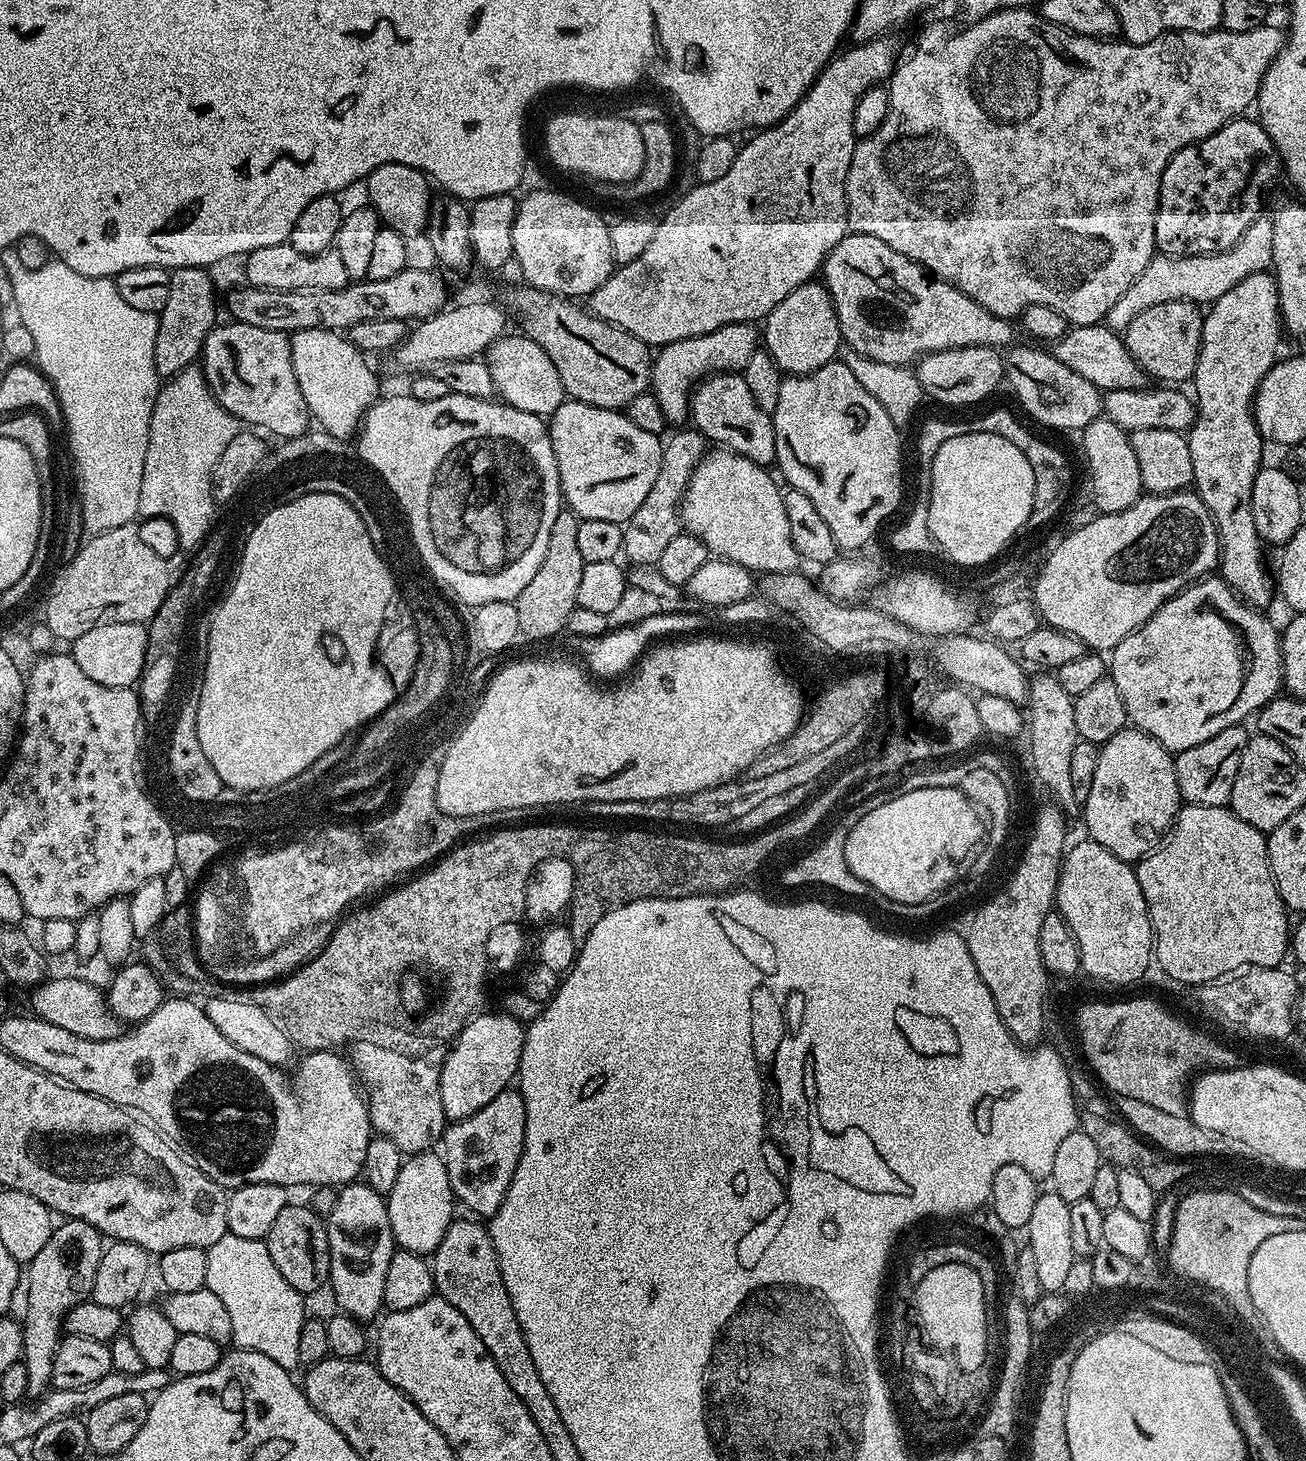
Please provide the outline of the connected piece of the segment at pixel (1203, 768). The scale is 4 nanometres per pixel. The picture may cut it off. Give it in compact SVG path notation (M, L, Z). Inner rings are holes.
M1235 724L1222 730L1222 734L1214 734L1214 738L1206 738L1206 742L1198 746L1190 746L1190 750L1175 753L1178 790L1184 804L1222 808L1231 801L1234 778L1250 739L1246 729L1244 724Z

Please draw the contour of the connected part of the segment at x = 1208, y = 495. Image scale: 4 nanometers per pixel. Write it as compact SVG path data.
M1267 271L1250 274L1242 282L1238 282L1228 293L1222 294L1207 309L1203 317L1201 330L1200 353L1194 375L1196 394L1194 403L1198 415L1192 427L1186 432L1190 448L1191 465L1193 466L1194 491L1202 498L1202 502L1210 510L1216 529L1220 531L1220 563L1219 575L1236 592L1245 604L1257 610L1267 609L1267 604L1274 598L1274 576L1264 565L1265 545L1258 530L1254 526L1252 513L1252 491L1254 478L1260 473L1266 441L1260 435L1256 420L1252 417L1252 401L1260 380L1272 369L1278 359L1276 347L1282 336L1282 317L1280 315L1280 299L1276 289L1276 277Z

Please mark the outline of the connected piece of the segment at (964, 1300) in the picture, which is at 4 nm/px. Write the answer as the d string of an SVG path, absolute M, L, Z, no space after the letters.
M942 1266L938 1270L930 1270L926 1278L916 1287L914 1297L914 1314L920 1319L919 1335L923 1343L935 1352L947 1356L959 1371L971 1369L979 1361L979 1355L984 1351L984 1308L982 1300L978 1298L978 1282L972 1274L962 1270L959 1266Z

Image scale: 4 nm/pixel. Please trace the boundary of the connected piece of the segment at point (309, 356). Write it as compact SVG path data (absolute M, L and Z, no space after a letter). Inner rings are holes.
M298 330L291 333L290 339L294 378L298 378L311 419L335 440L355 437L364 416L381 395L380 384L364 361L365 353L359 352L347 335L330 330Z

